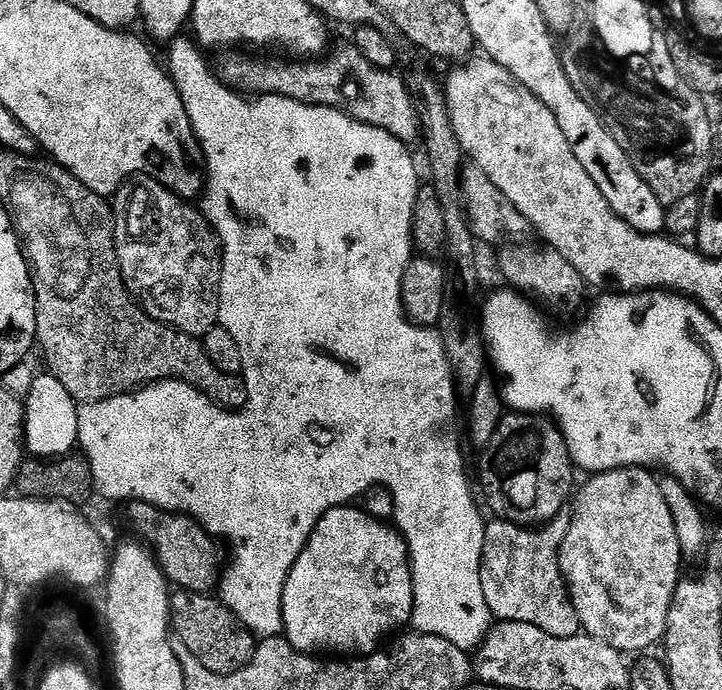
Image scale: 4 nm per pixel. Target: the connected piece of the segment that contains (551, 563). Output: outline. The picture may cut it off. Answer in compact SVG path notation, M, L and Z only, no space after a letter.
M557 514L536 530L541 532L513 531L516 533L512 537L502 537L500 544L493 548L491 545L485 551L480 566L482 590L497 621L513 620L528 624L532 620L573 620L577 616L560 572L560 547L568 533L568 521L567 515Z

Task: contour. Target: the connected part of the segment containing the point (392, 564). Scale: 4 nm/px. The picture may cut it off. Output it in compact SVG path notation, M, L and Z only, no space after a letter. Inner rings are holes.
M360 506L331 508L316 523L307 546L288 572L282 594L283 635L299 652L355 658L376 651L387 632L395 633L400 630L395 628L411 621L412 570L408 545L394 527L384 525L356 507Z

